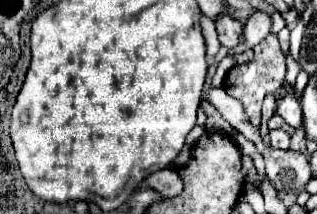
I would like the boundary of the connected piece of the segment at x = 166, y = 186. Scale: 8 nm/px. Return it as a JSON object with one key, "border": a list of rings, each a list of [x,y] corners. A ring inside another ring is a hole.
{"border":[[[169,167],[149,175],[145,179],[145,183],[151,189],[159,191],[163,197],[175,197],[175,195],[179,195],[183,191],[183,179],[179,177],[179,173],[175,169],[169,169]]]}

